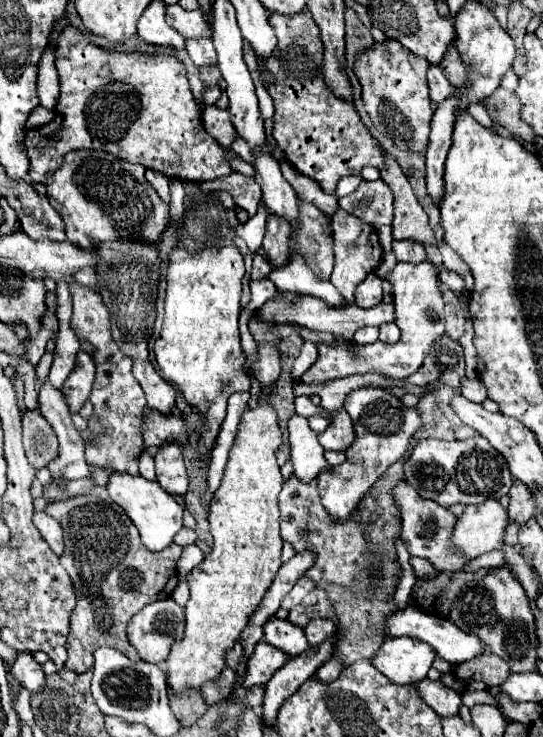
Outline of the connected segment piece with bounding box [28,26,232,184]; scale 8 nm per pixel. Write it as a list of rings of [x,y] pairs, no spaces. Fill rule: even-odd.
[[[68,26],[58,40],[56,70],[60,74],[60,102],[56,104],[56,118],[47,125],[47,140],[40,142],[38,136],[28,138],[32,142],[32,180],[44,184],[46,172],[54,170],[62,156],[70,150],[104,150],[132,164],[144,164],[150,170],[162,172],[168,178],[204,182],[226,176],[232,168],[224,160],[224,148],[206,134],[202,114],[190,92],[186,68],[176,56],[168,54],[142,54],[142,52],[108,52],[90,42],[78,28]]]

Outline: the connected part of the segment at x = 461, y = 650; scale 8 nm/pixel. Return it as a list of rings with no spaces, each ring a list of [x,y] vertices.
[[[406,606],[404,610],[398,610],[394,616],[390,616],[390,620],[386,622],[386,636],[412,636],[418,638],[426,644],[430,644],[438,656],[442,656],[444,660],[448,660],[450,664],[462,664],[468,660],[474,660],[478,656],[482,656],[486,652],[486,644],[468,632],[462,632],[458,626],[454,626],[450,620],[434,616],[430,612],[424,612],[418,606]]]

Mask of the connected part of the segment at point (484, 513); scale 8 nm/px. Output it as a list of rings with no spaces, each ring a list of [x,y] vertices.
[[[486,500],[464,508],[462,516],[456,520],[450,542],[454,548],[460,548],[464,558],[472,560],[496,550],[504,540],[506,526],[508,512],[504,512],[498,500]]]

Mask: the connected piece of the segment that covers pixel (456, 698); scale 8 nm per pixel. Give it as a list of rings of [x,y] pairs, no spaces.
[[[430,678],[414,684],[420,698],[438,714],[438,716],[454,716],[462,704],[462,698],[456,690],[444,686],[440,680],[432,682]]]

